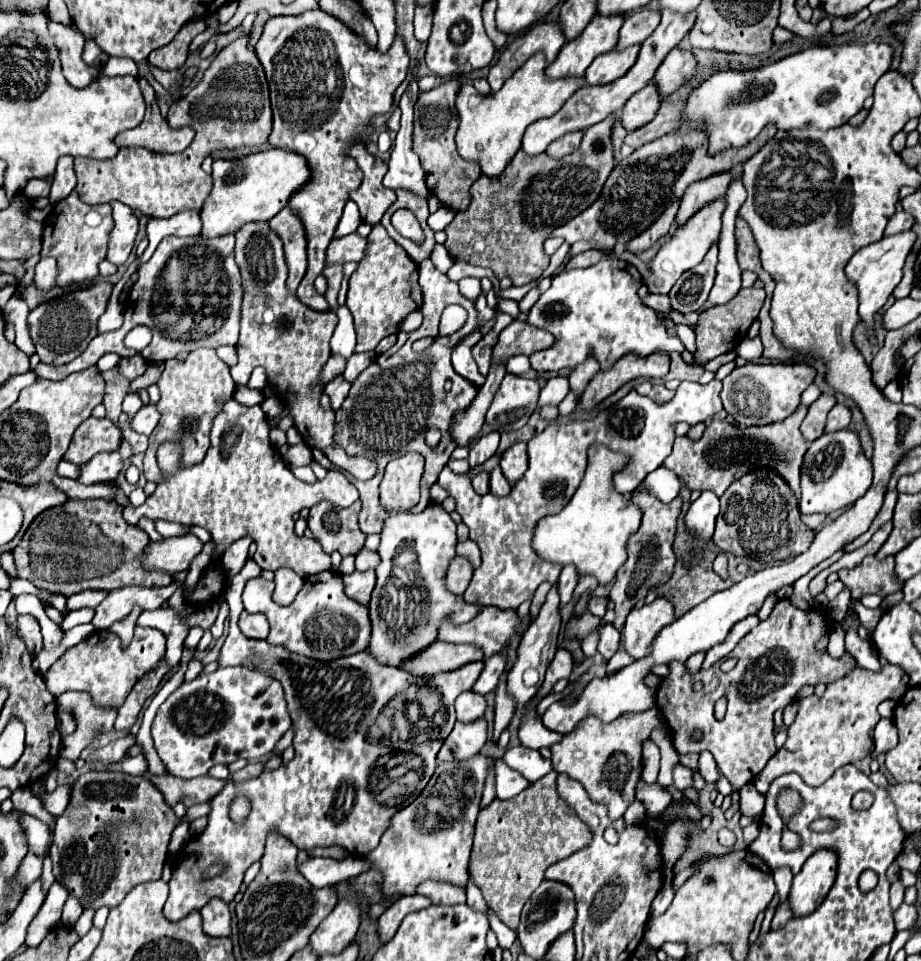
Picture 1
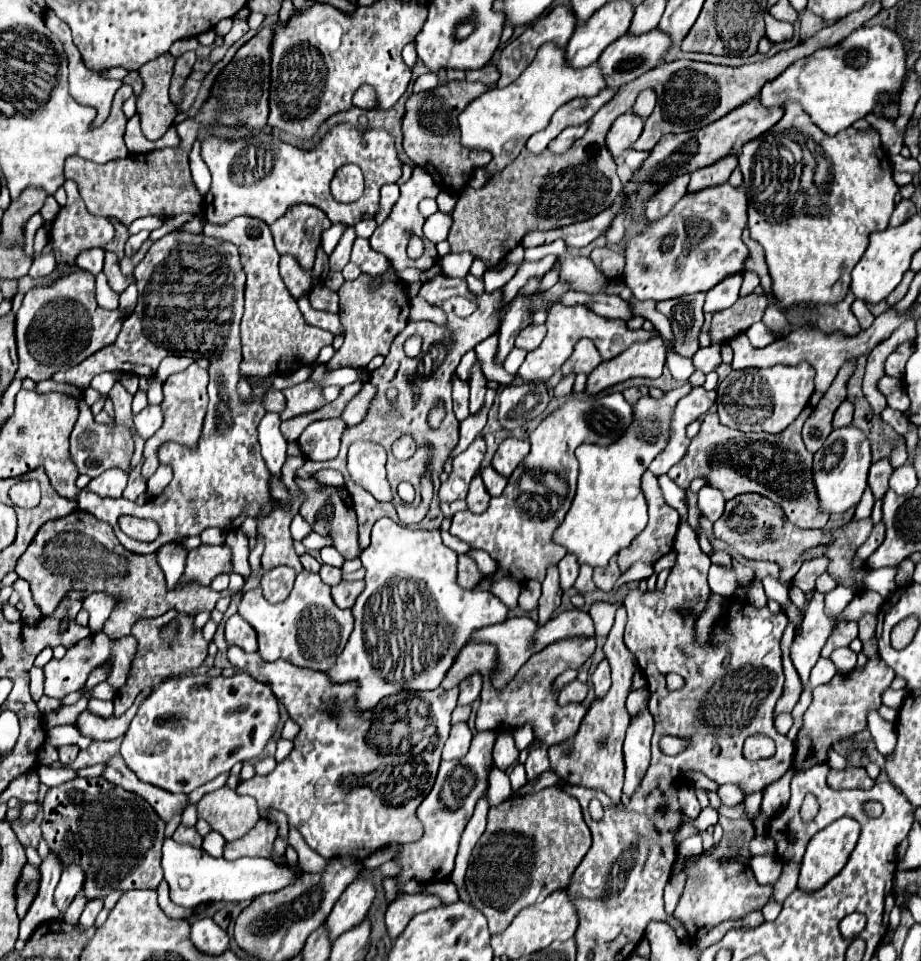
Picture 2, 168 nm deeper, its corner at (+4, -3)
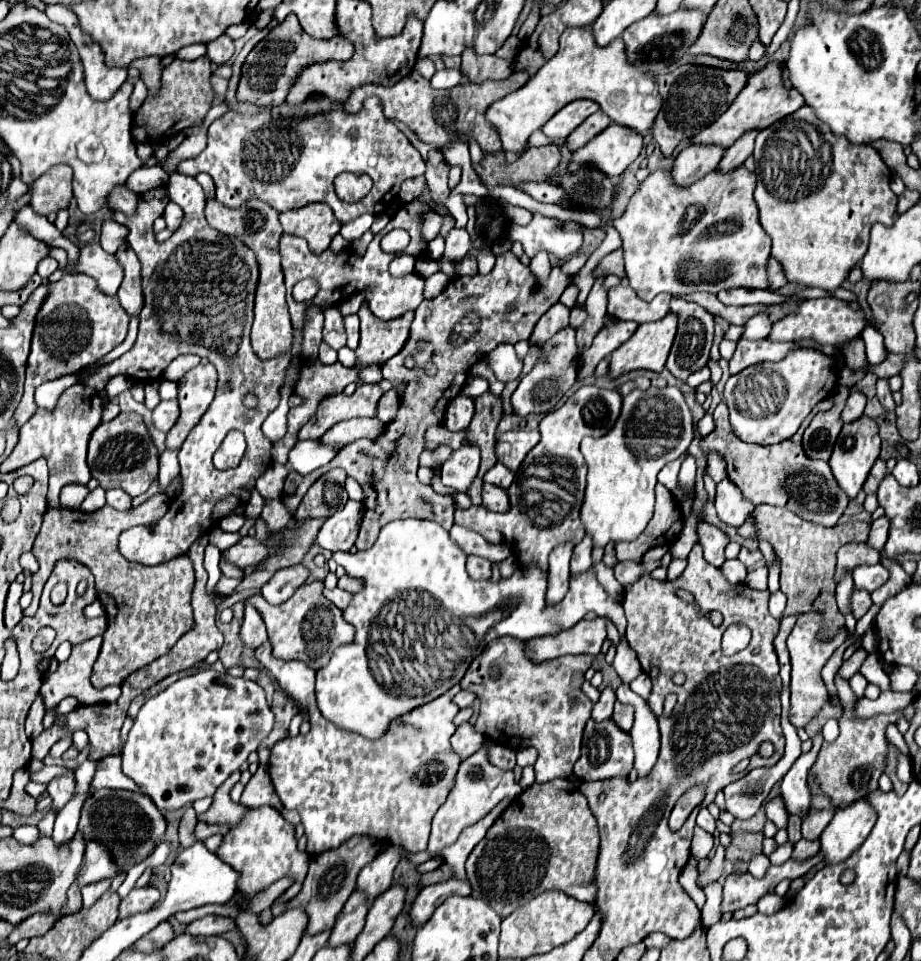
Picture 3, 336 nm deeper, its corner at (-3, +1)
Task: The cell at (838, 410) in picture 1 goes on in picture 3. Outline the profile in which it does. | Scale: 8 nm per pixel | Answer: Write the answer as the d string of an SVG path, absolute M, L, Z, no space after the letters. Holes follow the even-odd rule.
M853 389L849 399L847 399L847 405L845 405L843 413L841 413L841 419L845 423L851 423L851 421L855 421L855 419L859 419L863 415L863 409L865 409L865 395L861 395L857 389Z

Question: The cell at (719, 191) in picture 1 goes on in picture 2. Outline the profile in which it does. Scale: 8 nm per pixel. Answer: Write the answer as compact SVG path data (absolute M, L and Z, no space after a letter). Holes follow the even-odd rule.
M726 155L726 159L720 159L720 161L716 161L710 167L702 167L702 169L692 173L688 191L700 191L702 187L724 183L724 181L728 181L730 173L736 167L738 167L738 157L736 155Z

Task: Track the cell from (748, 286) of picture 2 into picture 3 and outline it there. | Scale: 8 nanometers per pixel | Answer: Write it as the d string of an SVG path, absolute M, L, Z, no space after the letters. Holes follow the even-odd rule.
M769 257L769 263L767 263L767 277L769 277L769 289L779 289L787 283L785 275L783 275L783 269L781 265L777 263L775 257Z

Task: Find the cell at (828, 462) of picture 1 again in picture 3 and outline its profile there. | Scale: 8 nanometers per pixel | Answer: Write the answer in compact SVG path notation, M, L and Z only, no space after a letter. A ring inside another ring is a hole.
M863 415L857 421L853 421L849 425L843 425L843 429L841 429L841 433L837 437L837 443L833 447L829 465L831 465L833 477L837 479L839 487L845 491L845 495L849 499L855 499L857 493L863 489L863 483L865 483L873 463L879 457L879 449L881 449L881 439L877 435L877 423L873 419Z

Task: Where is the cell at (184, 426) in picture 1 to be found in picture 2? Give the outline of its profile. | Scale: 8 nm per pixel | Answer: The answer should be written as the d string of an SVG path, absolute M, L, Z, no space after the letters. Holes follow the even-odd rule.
M192 363L186 371L174 373L166 379L164 383L164 401L162 401L162 409L164 409L164 425L160 427L160 431L156 431L154 437L150 437L146 441L144 447L144 463L142 463L142 475L150 477L156 469L158 469L158 449L168 443L180 443L186 447L194 447L194 443L198 443L200 433L202 433L202 421L206 415L206 407L208 407L208 371L198 367L198 363Z

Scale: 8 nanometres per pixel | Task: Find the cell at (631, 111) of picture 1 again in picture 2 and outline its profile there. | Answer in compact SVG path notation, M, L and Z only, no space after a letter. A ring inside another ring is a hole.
M632 113L620 115L612 123L612 127L610 127L608 135L606 135L606 147L608 147L610 155L614 159L618 159L626 149L630 149L632 143L640 137L642 127L644 127L644 121L638 119L636 115L632 115Z

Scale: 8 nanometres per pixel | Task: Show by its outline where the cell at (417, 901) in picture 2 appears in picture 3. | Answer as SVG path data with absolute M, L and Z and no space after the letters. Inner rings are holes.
M449 879L449 881L443 881L443 883L437 883L437 885L429 885L429 887L423 887L411 909L409 909L409 921L413 927L421 927L435 911L435 907L439 907L439 903L443 903L447 897L451 895L469 895L471 893L471 887L467 881L457 881L457 879Z

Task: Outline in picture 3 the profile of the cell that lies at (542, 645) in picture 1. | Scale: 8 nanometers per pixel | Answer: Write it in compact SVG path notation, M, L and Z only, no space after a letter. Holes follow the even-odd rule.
M567 543L567 545L555 547L549 555L549 575L547 575L547 593L545 593L545 599L549 605L557 605L569 589L571 551L573 547Z

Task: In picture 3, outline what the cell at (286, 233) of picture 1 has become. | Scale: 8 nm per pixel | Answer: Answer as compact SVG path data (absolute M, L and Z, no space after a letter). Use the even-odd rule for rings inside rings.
M311 203L301 209L285 211L279 219L283 233L303 237L315 255L321 255L329 247L333 235L341 229L341 223L325 203Z

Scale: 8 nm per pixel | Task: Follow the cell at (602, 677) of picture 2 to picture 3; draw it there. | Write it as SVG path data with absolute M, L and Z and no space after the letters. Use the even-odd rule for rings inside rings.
M607 685L603 691L601 691L601 697L599 701L595 703L593 707L593 719L595 721L603 721L603 719L609 719L613 715L613 705L615 705L617 697L615 697L615 691L611 689L611 685Z

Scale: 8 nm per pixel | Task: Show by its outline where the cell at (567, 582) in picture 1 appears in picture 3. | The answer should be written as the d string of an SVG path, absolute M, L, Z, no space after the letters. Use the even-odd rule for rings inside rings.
M585 535L585 539L573 549L573 557L571 557L571 573L581 573L591 569L591 537Z

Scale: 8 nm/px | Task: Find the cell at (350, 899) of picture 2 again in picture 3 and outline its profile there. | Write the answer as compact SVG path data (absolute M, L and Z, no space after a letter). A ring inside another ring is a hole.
M401 845L387 847L381 855L377 855L365 869L361 869L355 891L361 891L367 901L377 899L385 889L391 887L393 869L401 859Z

